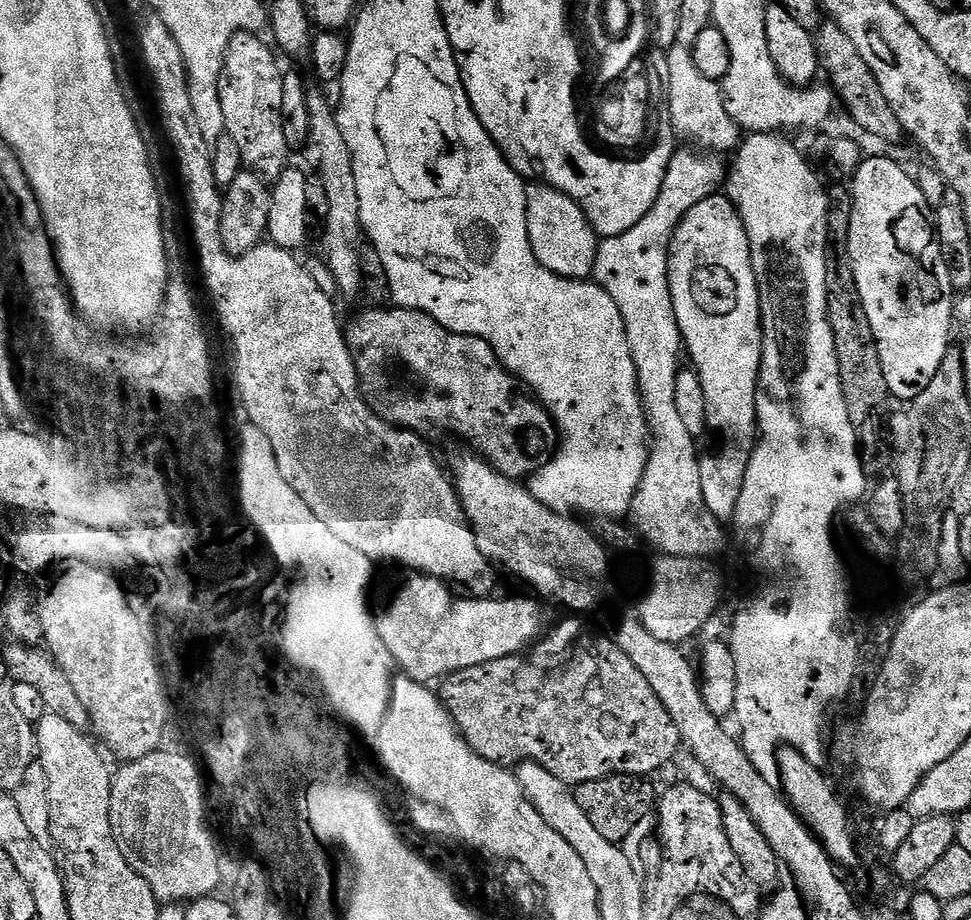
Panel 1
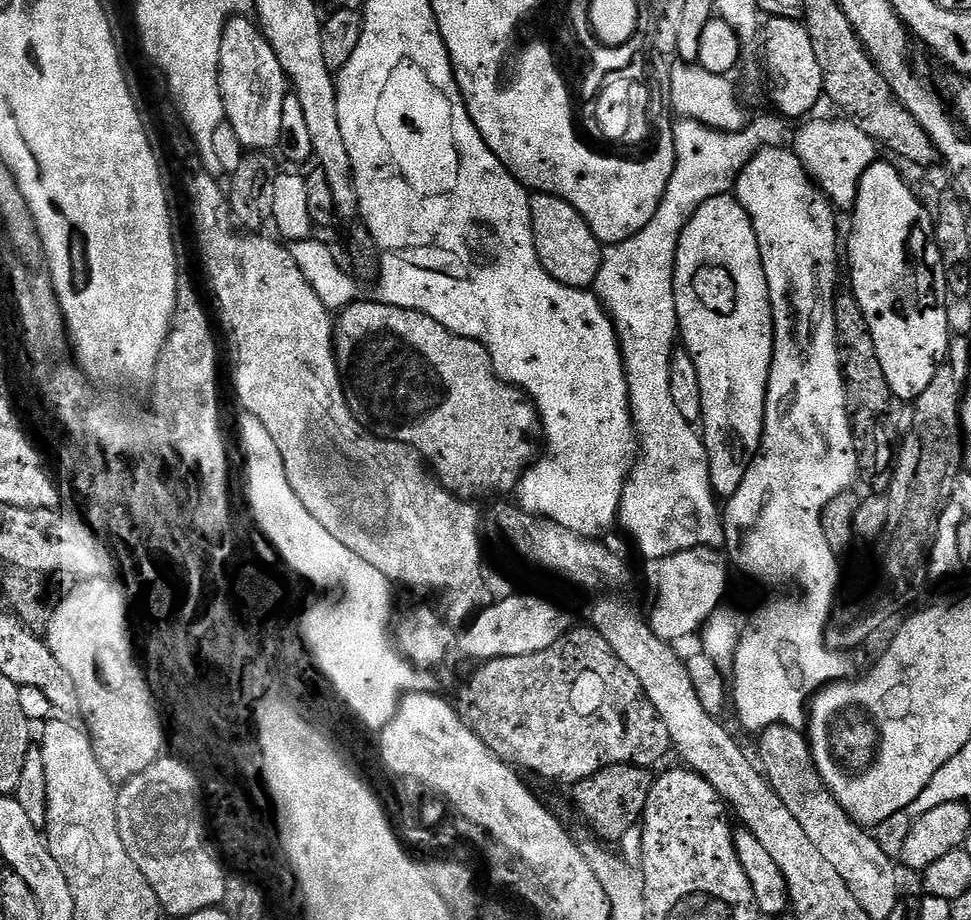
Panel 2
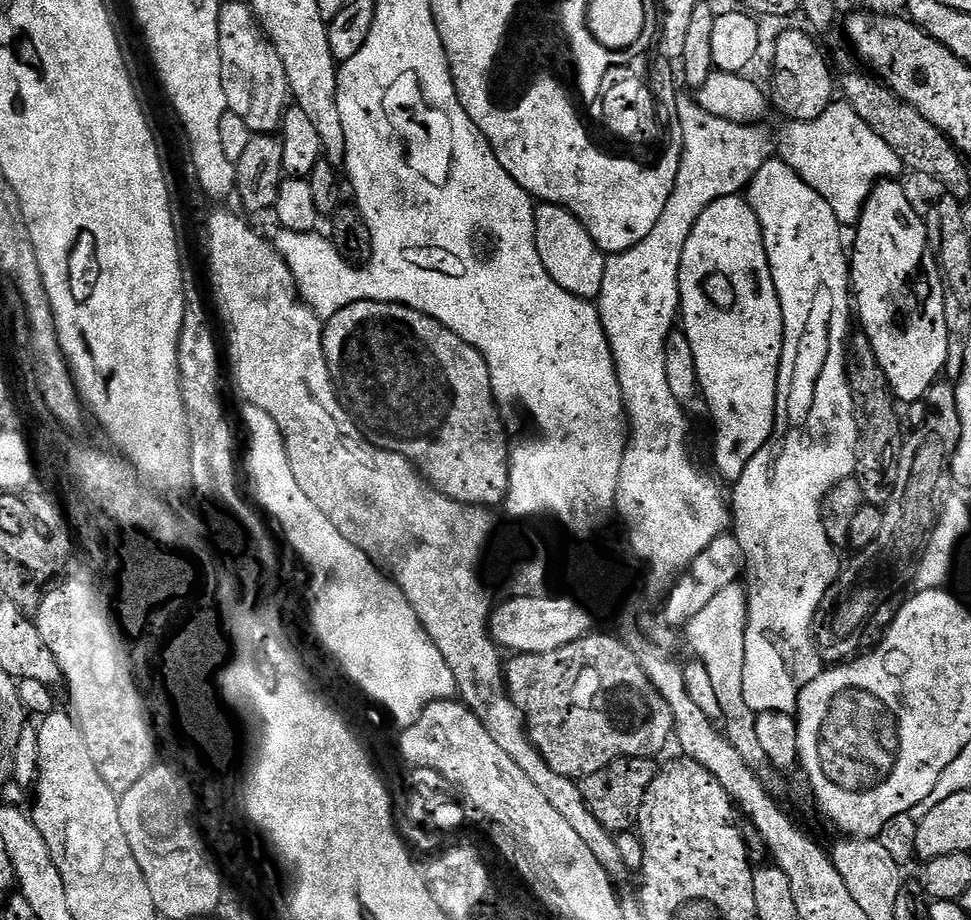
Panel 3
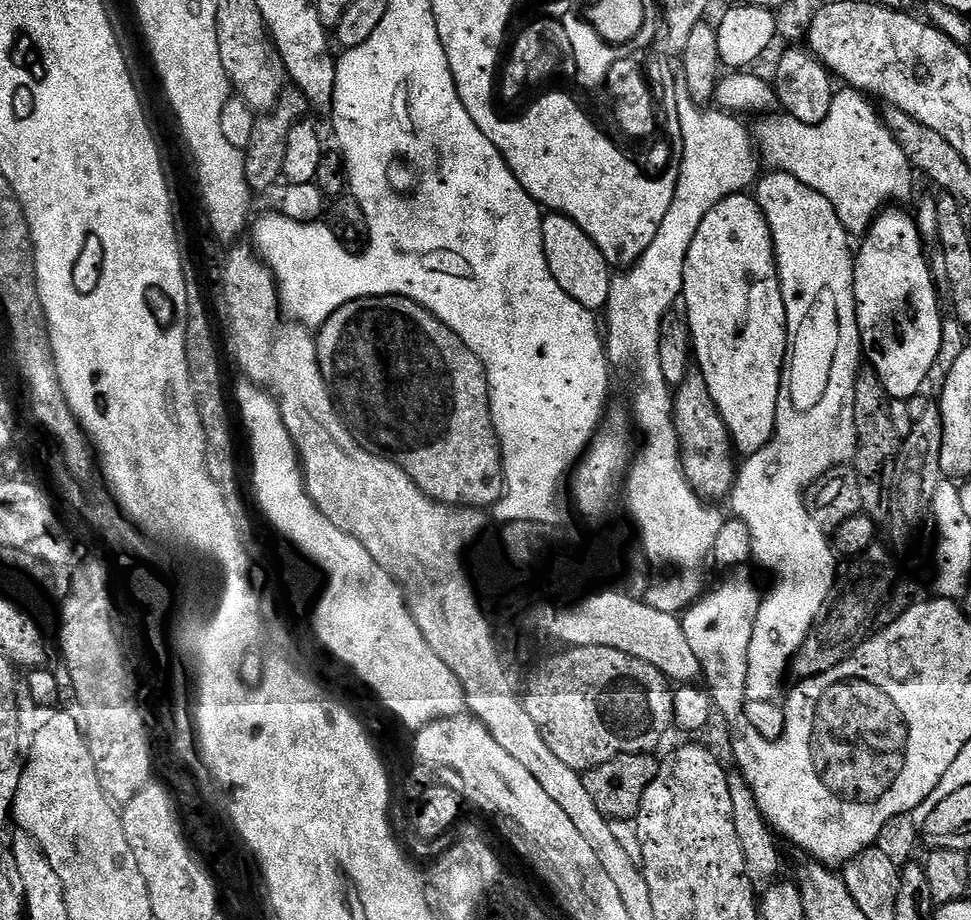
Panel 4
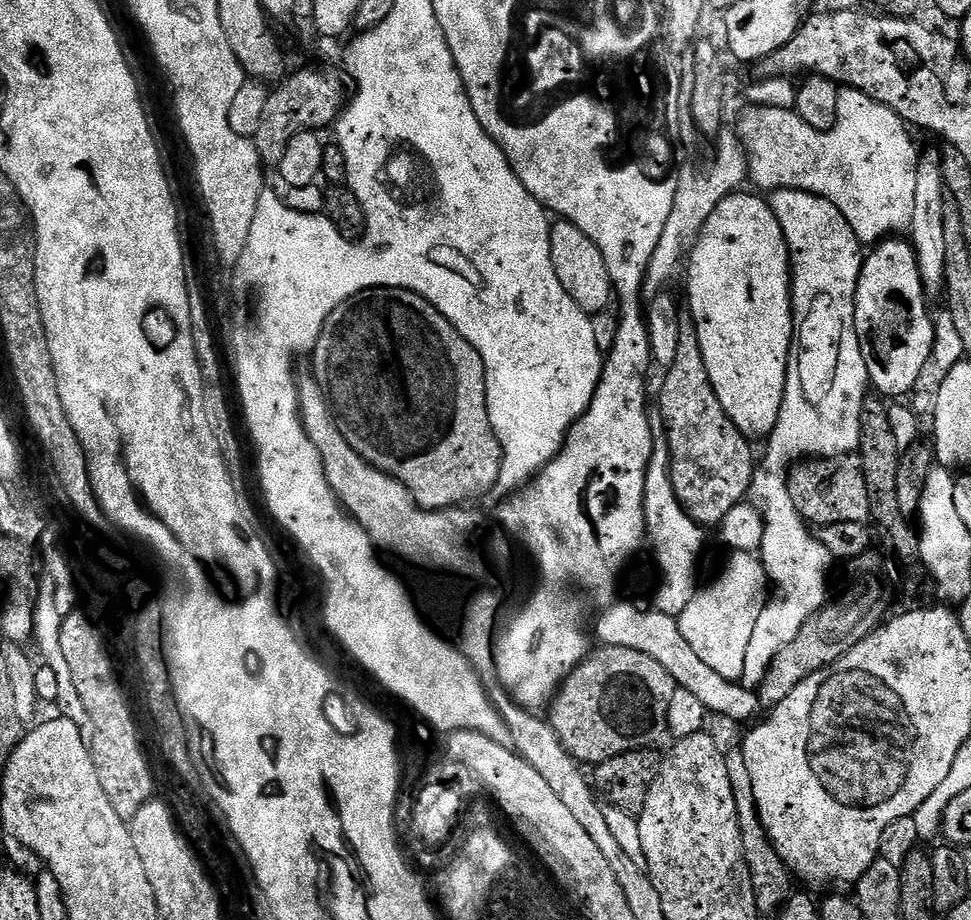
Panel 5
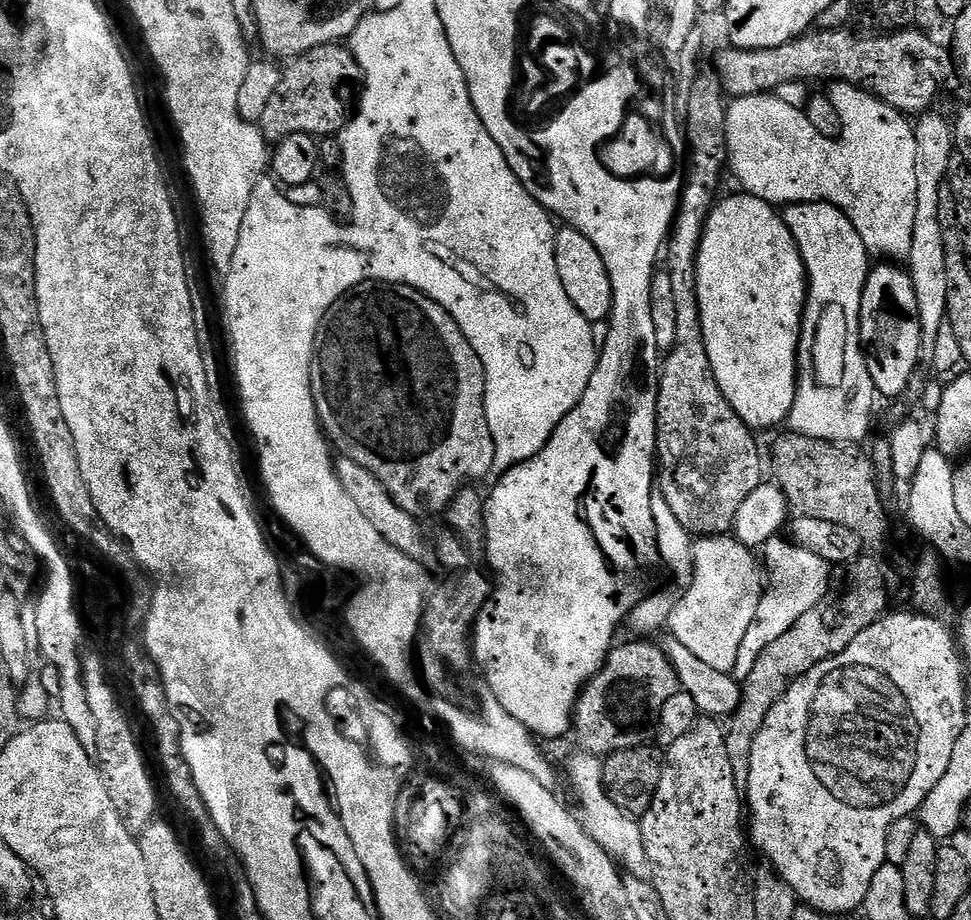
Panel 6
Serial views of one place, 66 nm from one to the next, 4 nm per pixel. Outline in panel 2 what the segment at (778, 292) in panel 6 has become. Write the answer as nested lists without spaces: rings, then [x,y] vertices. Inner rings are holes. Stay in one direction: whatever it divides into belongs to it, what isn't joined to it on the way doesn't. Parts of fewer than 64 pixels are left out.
[[[727,194],[712,197],[704,205],[698,206],[697,212],[690,218],[689,224],[682,230],[677,246],[676,265],[673,276],[674,298],[677,302],[677,322],[679,324],[679,339],[684,340],[683,347],[694,358],[694,366],[698,370],[698,386],[702,386],[702,437],[709,456],[709,480],[717,497],[731,498],[742,486],[742,478],[746,478],[746,470],[756,459],[760,445],[764,443],[764,415],[766,414],[766,394],[770,366],[774,358],[774,318],[770,306],[770,290],[766,282],[766,270],[762,270],[762,254],[758,250],[758,238],[754,234],[752,219],[740,205],[735,195]]]

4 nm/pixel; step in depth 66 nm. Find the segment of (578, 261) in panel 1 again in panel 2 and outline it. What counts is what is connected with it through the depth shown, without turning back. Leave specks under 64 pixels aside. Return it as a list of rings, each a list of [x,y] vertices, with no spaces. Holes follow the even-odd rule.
[[[537,192],[531,197],[530,210],[534,246],[546,274],[571,288],[591,289],[598,278],[602,245],[582,214],[578,214],[570,202],[545,192]]]

